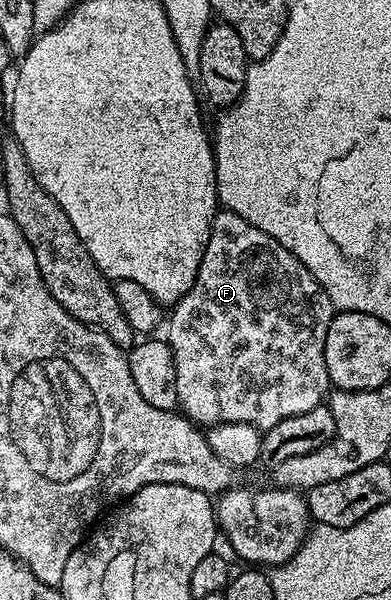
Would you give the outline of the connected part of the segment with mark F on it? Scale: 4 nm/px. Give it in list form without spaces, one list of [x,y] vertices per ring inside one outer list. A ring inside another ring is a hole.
[[[228,210],[218,211],[217,215],[213,218],[213,225],[209,231],[209,240],[205,244],[205,253],[203,254],[203,262],[199,262],[199,274],[195,278],[195,282],[191,286],[191,290],[185,297],[178,300],[176,304],[172,305],[170,314],[167,316],[167,326],[169,322],[169,336],[167,335],[167,343],[169,349],[173,351],[173,365],[175,366],[175,386],[177,387],[177,402],[180,411],[184,413],[188,419],[192,420],[198,426],[216,426],[219,424],[249,424],[251,427],[258,430],[264,430],[275,426],[279,422],[283,422],[283,418],[291,418],[295,414],[307,414],[307,410],[312,408],[322,407],[323,401],[321,400],[330,391],[331,385],[329,383],[329,371],[327,370],[327,362],[325,361],[325,343],[327,342],[327,330],[331,326],[335,309],[331,298],[327,298],[327,294],[323,290],[323,286],[319,286],[319,282],[311,274],[311,270],[307,270],[307,266],[303,266],[303,262],[299,262],[299,258],[291,250],[287,250],[287,246],[279,246],[279,242],[275,242],[275,238],[271,238],[271,234],[263,234],[263,230],[259,230],[255,226],[251,226],[239,214]]]

